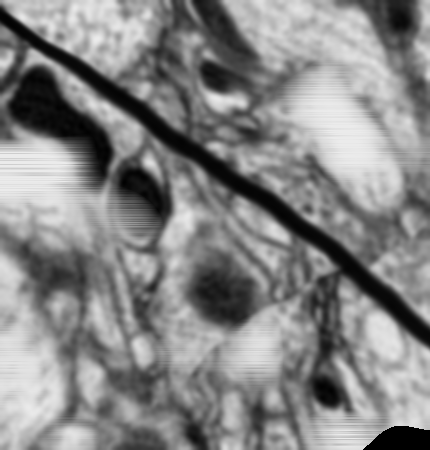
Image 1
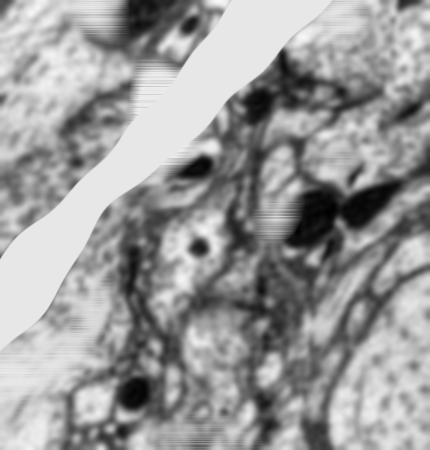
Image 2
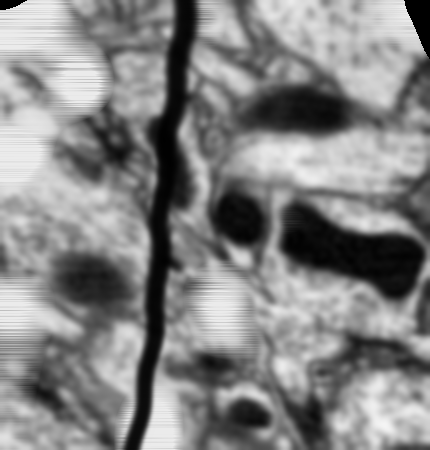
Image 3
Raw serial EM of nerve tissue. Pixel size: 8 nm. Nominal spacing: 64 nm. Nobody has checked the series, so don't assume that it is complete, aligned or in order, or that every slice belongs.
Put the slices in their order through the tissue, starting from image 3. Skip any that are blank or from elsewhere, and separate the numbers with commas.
3, 1, 2

